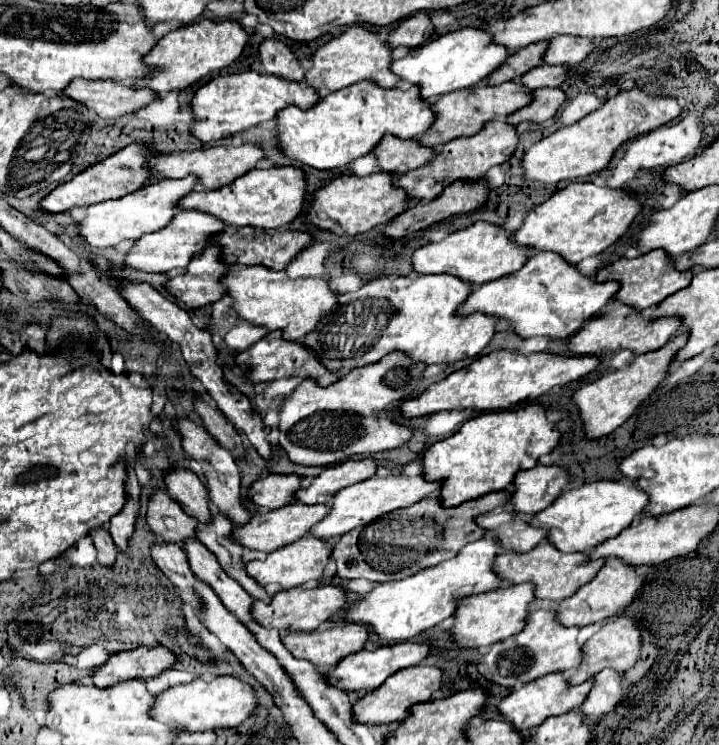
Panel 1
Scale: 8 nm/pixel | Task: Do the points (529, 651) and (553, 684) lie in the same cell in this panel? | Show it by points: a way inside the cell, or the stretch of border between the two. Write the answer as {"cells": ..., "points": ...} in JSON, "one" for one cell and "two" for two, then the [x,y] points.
{"cells":"two","points":[[510,691],[518,689],[527,683],[532,683],[545,675],[553,673],[564,673],[567,675]]}

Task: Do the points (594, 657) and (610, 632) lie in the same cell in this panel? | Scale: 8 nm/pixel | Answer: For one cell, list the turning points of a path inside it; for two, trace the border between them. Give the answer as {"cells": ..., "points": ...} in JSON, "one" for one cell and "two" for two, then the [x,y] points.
{"cells":"one","points":[[607,646]]}

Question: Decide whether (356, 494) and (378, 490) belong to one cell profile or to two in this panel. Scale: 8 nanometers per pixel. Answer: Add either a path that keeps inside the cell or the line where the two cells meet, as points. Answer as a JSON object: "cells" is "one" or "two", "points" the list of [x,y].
{"cells":"one","points":[[370,496]]}

